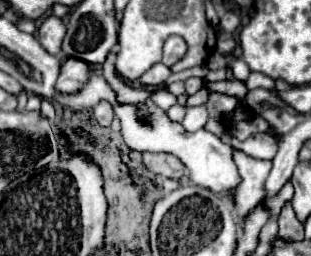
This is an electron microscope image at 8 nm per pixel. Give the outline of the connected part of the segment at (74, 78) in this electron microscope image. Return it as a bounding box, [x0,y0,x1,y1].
[57,58,91,94]

